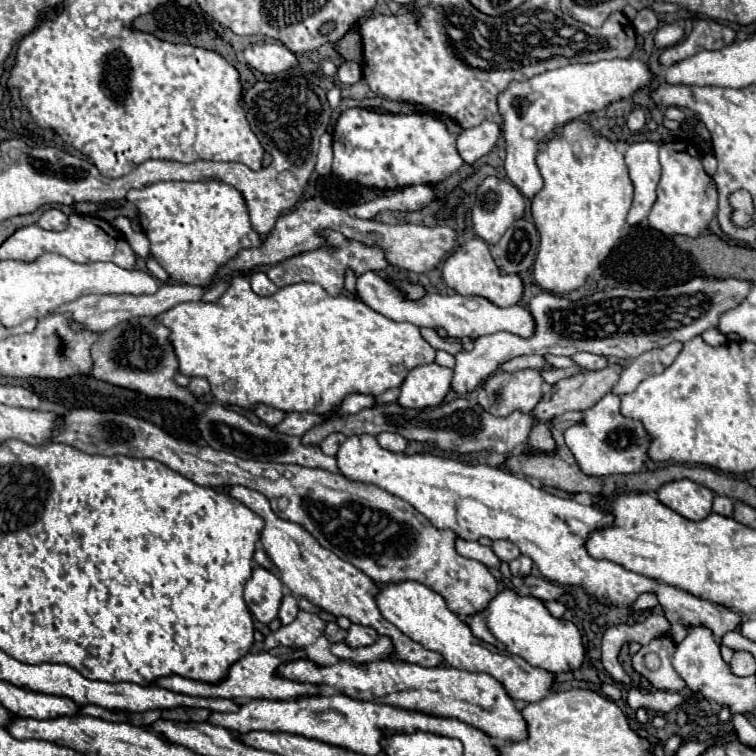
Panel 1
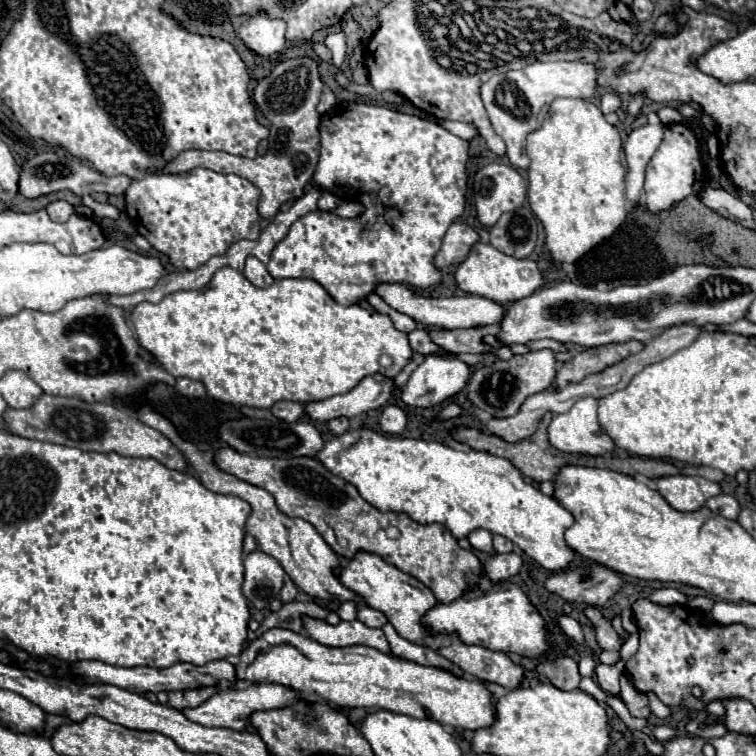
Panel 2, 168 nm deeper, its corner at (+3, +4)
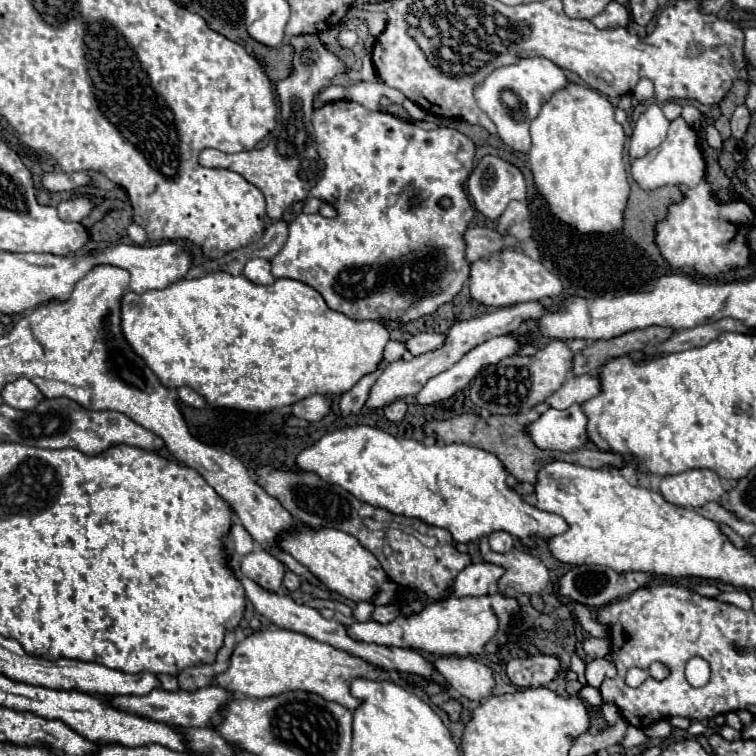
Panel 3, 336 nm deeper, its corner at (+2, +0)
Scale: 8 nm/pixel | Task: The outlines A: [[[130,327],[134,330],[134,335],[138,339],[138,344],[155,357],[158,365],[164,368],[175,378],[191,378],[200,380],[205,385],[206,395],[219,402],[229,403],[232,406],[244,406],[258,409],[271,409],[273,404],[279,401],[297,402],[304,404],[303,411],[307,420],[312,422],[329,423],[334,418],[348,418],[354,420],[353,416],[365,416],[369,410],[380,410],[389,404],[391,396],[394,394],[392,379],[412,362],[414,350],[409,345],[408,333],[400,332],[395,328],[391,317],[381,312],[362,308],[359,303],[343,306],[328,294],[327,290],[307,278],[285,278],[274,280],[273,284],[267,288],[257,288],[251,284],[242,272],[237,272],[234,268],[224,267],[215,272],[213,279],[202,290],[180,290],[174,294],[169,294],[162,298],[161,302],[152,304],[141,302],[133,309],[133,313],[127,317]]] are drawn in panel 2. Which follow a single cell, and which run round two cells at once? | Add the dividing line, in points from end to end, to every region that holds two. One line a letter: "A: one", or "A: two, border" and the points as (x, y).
A: two, border (391, 379), (380, 373), (367, 375), (351, 389), (343, 393), (309, 401), (304, 405)

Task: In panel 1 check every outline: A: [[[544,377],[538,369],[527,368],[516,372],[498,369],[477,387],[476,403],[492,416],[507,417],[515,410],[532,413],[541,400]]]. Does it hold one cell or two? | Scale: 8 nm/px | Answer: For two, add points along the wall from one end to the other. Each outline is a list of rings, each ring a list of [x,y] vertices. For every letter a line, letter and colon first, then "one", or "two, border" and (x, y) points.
A: one

